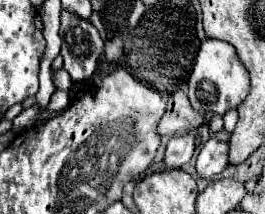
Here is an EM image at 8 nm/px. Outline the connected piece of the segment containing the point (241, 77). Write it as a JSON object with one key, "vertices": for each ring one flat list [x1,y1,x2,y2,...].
{"vertices":[[207,40,197,52,197,60,187,78,187,96,197,112,213,112,223,116,227,110,237,108,249,94,249,74,241,64,235,48,229,42]]}

